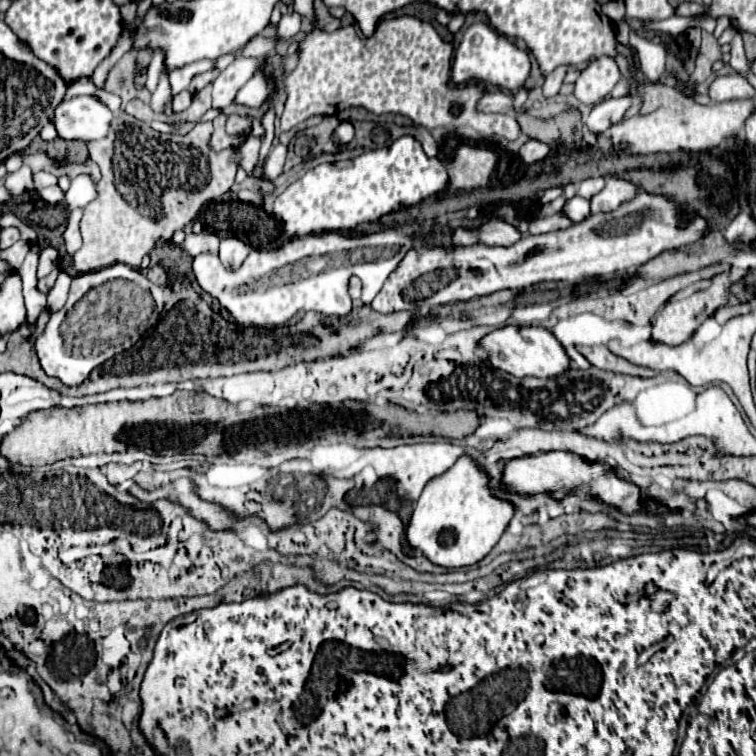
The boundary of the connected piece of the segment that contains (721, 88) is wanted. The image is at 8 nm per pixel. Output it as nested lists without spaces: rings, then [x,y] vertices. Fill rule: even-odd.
[[[738,73],[716,77],[710,85],[708,97],[712,101],[728,101],[728,99],[748,99],[754,97],[752,85]]]

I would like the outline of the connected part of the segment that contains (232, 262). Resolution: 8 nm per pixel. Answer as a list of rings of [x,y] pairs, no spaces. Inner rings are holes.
[[[226,237],[220,241],[220,261],[224,263],[226,269],[238,269],[238,265],[242,265],[248,253],[250,247],[236,237]]]

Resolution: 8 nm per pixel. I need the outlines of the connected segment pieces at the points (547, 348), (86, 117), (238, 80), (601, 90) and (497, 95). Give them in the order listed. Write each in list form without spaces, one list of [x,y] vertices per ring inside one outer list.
[[[504,325],[500,329],[494,329],[492,333],[484,335],[478,343],[480,349],[486,351],[488,361],[504,371],[510,373],[514,377],[556,377],[566,373],[566,369],[570,369],[568,365],[568,357],[564,347],[556,341],[556,337],[538,325],[528,325],[528,327],[516,327],[516,325]]]
[[[72,97],[54,109],[50,121],[56,127],[58,137],[86,143],[106,135],[112,113],[94,97]]]
[[[236,57],[234,63],[230,63],[214,81],[212,85],[212,105],[214,107],[228,107],[238,93],[238,89],[264,65],[264,57]]]
[[[600,57],[590,63],[574,83],[574,95],[584,105],[596,105],[610,95],[620,79],[618,65],[612,57]]]
[[[488,91],[480,103],[478,109],[484,113],[514,113],[512,95],[504,91]]]

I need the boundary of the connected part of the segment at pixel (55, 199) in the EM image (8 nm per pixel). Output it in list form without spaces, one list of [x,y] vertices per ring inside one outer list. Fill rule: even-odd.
[[[54,185],[54,187],[46,187],[46,189],[38,191],[38,193],[40,193],[40,197],[42,197],[44,201],[48,201],[48,203],[52,203],[52,205],[64,201],[64,191],[62,191],[58,185]]]

